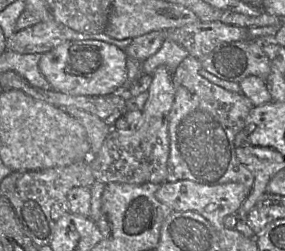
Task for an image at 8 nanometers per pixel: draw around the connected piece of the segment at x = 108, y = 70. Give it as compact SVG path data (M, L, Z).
M66 41L42 54L39 68L51 88L72 96L106 96L121 91L127 79L128 56L102 41Z

